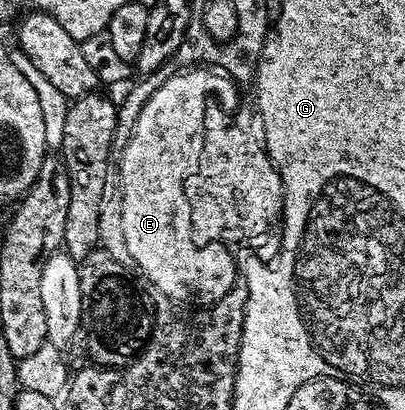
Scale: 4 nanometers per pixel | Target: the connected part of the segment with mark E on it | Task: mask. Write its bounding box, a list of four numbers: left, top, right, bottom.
[118,68,236,304]

